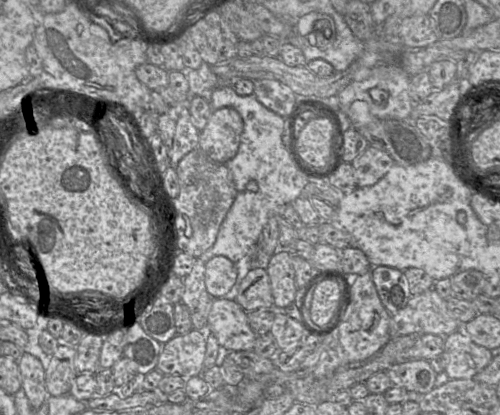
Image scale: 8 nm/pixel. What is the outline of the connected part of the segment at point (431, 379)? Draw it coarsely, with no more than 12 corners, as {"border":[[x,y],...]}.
{"border":[[425,359],[386,372],[393,386],[427,394],[438,373]]}

